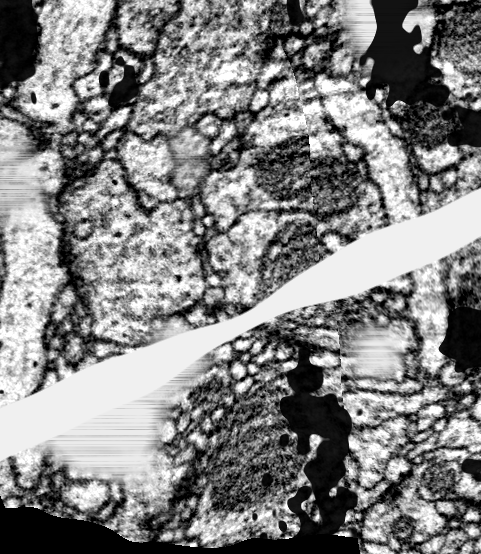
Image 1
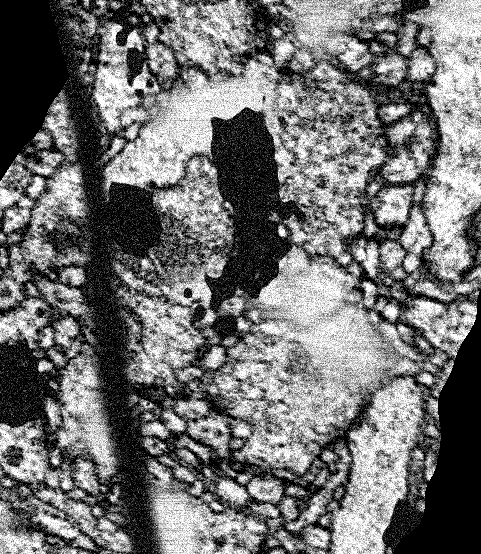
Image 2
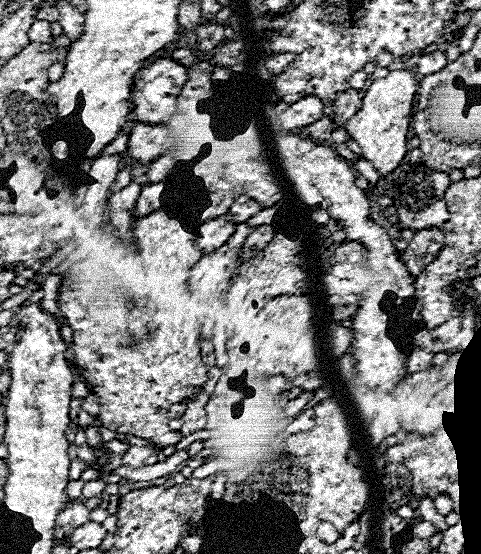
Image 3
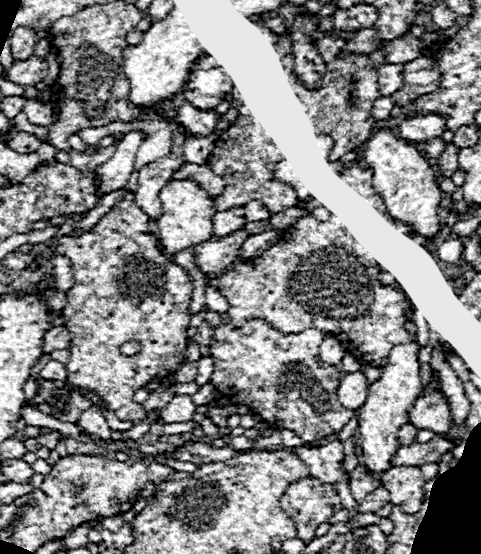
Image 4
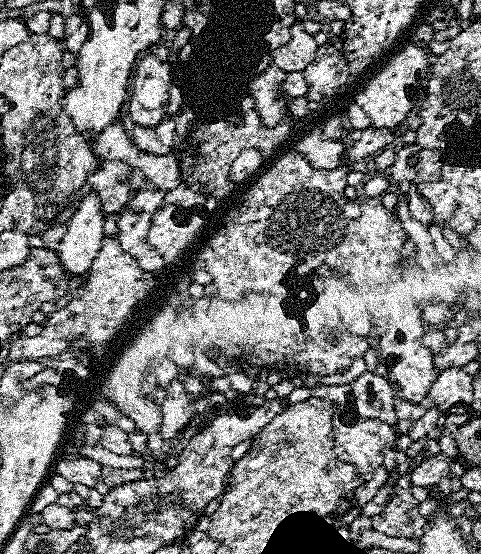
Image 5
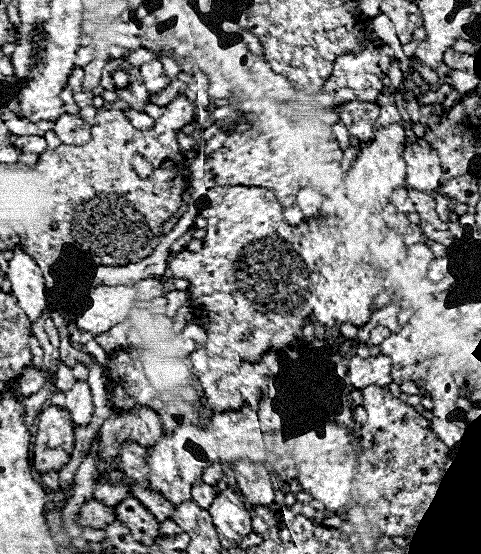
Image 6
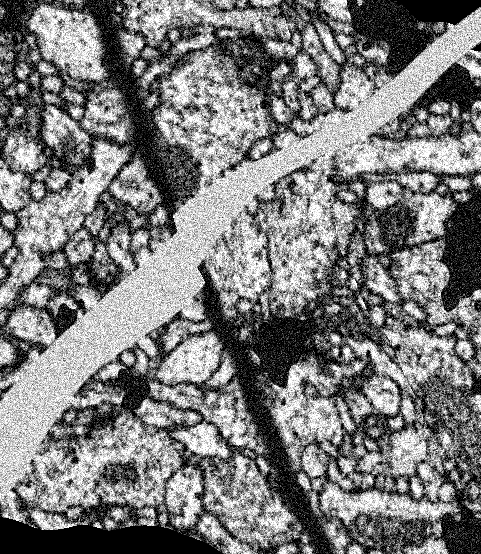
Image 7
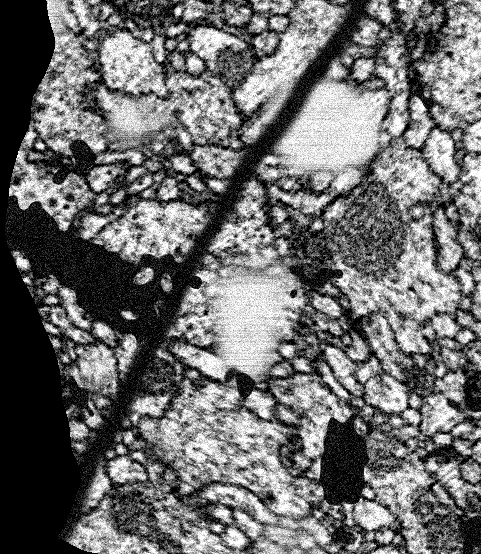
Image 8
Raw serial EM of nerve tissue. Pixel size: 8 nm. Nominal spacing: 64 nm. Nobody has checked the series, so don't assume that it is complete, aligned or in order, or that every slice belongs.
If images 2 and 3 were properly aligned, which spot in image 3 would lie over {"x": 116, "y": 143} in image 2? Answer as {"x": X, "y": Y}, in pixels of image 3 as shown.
{"x": 371, "y": 192}

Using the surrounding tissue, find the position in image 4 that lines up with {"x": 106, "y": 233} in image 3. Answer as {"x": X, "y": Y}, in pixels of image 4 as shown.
{"x": 130, "y": 185}

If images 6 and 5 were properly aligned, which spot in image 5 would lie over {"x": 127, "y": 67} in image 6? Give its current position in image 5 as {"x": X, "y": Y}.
{"x": 88, "y": 437}

